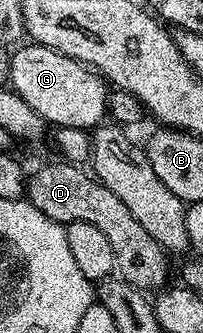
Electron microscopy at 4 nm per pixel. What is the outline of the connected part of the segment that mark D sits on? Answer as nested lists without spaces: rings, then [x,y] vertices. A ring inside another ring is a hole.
[[[68,162],[45,164],[27,180],[27,199],[30,204],[47,214],[56,224],[71,222],[91,222],[99,226],[100,232],[111,242],[111,254],[115,258],[115,272],[133,288],[160,290],[166,287],[169,276],[169,260],[164,248],[131,215],[131,210],[123,206],[120,198],[115,198],[107,186],[103,186],[84,167]]]

